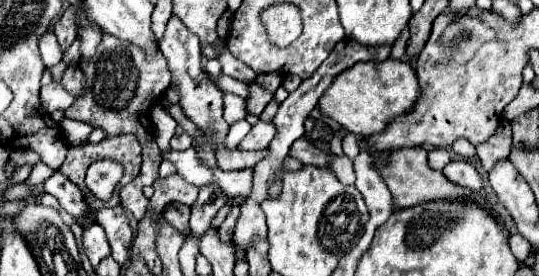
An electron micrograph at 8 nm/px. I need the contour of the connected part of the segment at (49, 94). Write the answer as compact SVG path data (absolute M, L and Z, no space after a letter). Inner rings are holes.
M51 81L49 85L41 87L41 103L45 113L53 113L57 109L67 109L73 105L73 95L65 91L59 81Z

